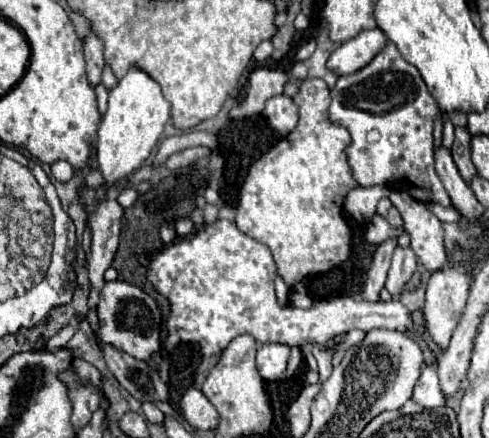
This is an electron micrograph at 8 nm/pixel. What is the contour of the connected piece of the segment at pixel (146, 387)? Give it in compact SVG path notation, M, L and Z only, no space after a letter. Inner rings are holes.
M100 341L98 345L108 369L130 395L134 395L138 401L166 401L168 399L168 387L162 383L158 373L148 367L148 363L138 361L130 357L128 353L114 349L112 345L100 343Z

